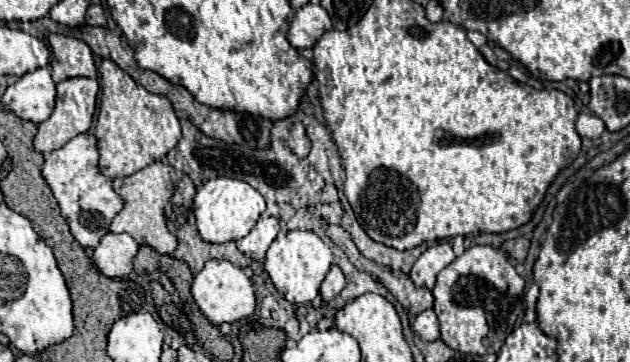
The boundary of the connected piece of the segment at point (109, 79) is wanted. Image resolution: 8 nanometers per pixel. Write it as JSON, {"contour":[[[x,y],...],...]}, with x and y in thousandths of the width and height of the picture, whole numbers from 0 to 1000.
{"contour":[[[163,166],[157,182],[160,210],[160,298],[151,348],[157,409],[157,464],[176,497],[208,486],[224,464],[256,442],[275,414],[287,381],[287,348],[275,293],[256,260],[240,260],[221,238],[202,199],[179,166]]]}

